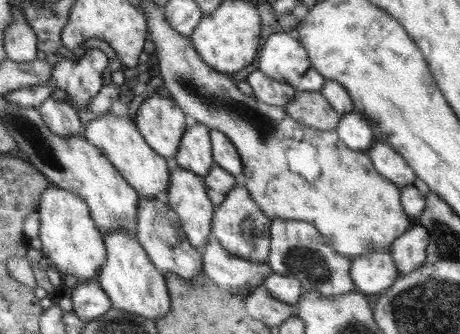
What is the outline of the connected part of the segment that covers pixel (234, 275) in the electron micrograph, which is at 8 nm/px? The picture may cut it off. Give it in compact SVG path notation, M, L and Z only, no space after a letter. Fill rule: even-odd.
M213 234L200 253L202 272L223 290L242 298L263 285L273 271L267 262L254 263L231 255Z

